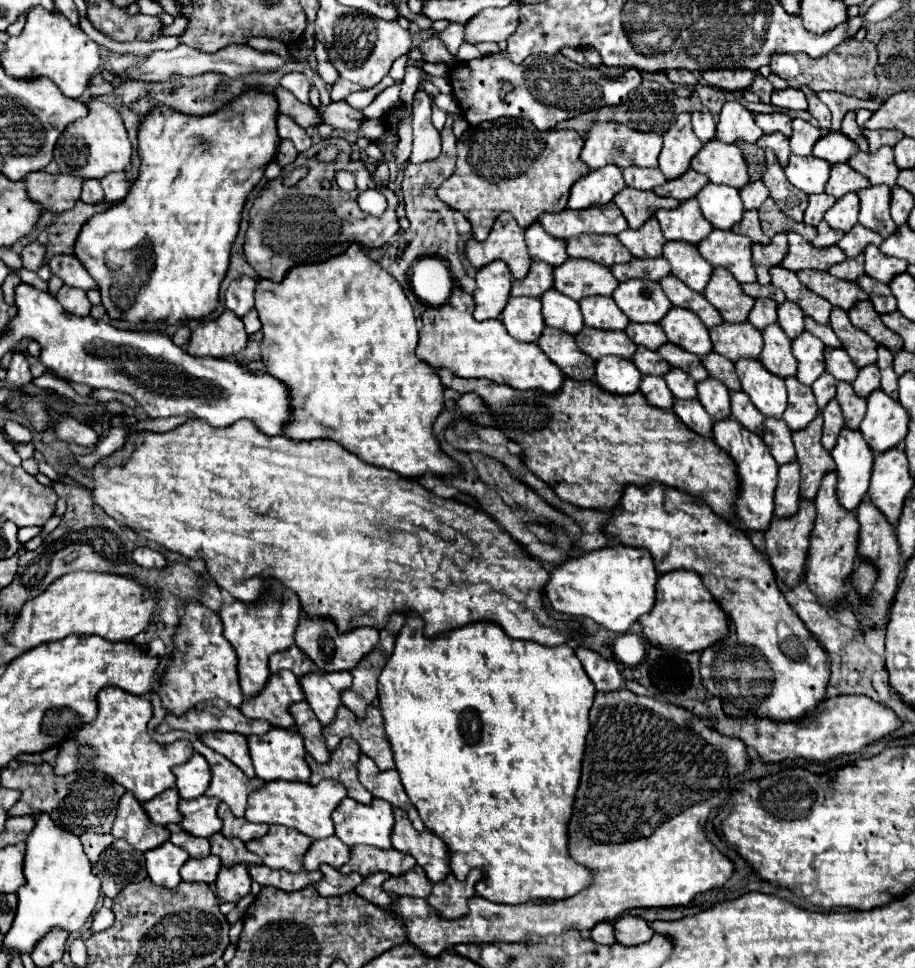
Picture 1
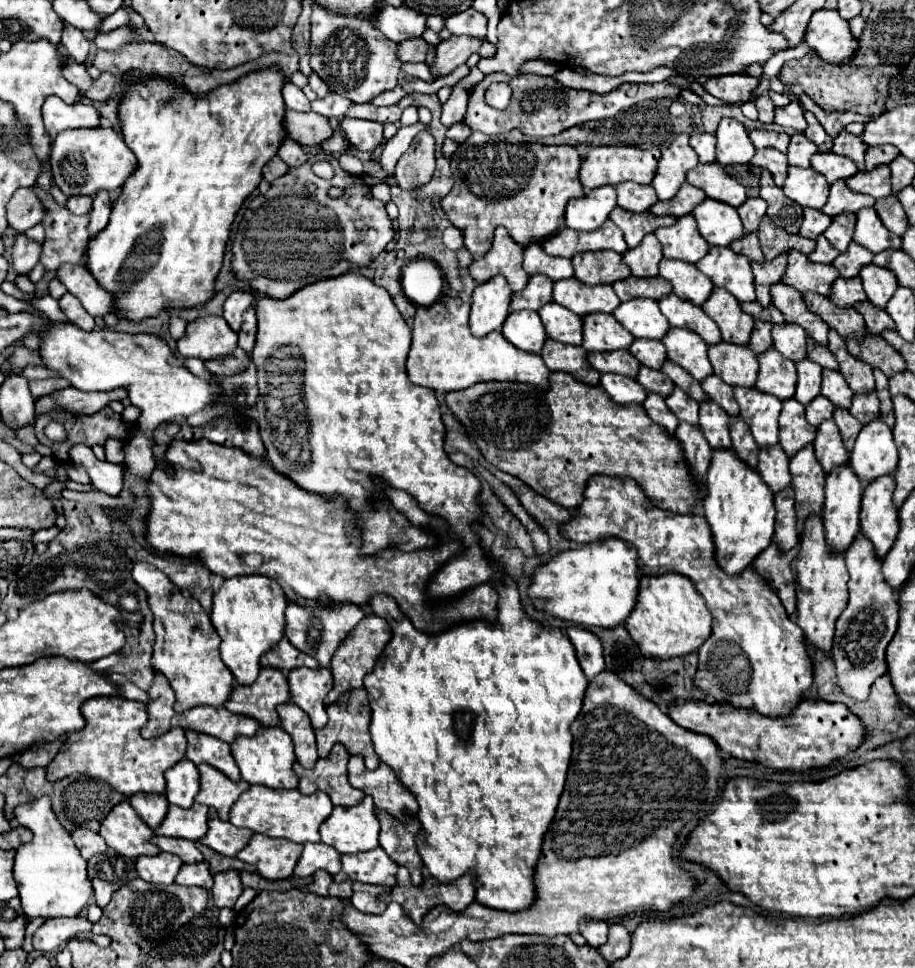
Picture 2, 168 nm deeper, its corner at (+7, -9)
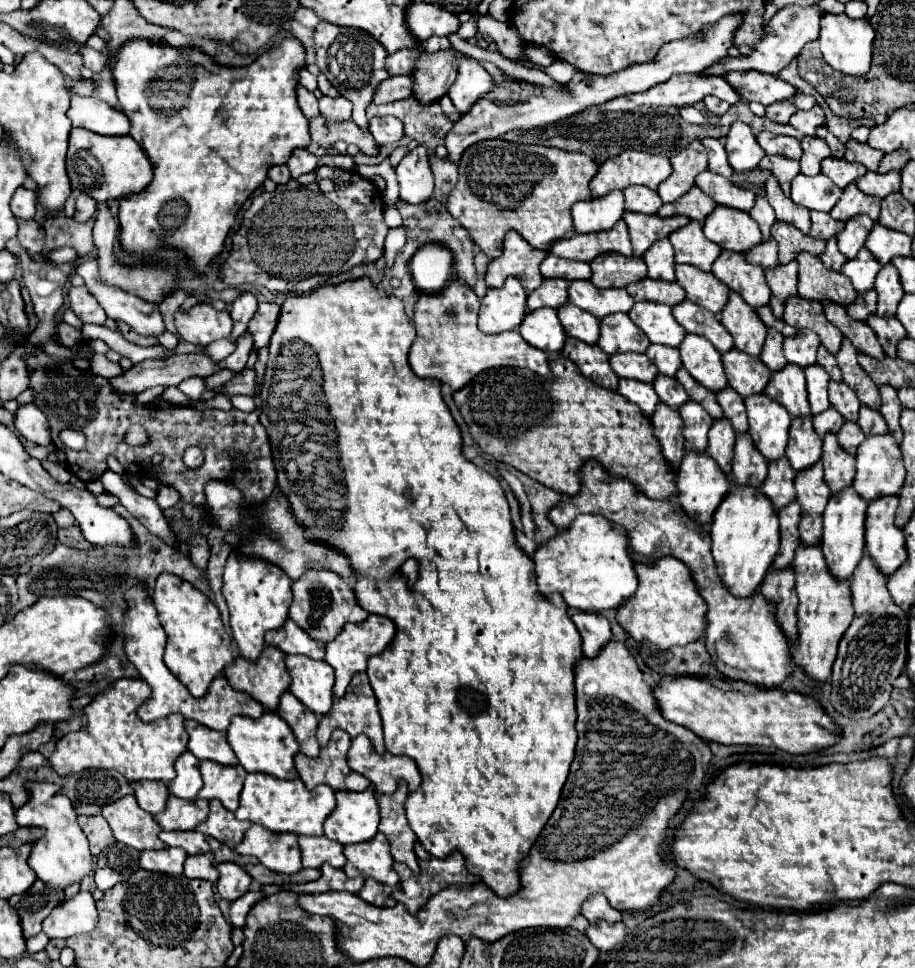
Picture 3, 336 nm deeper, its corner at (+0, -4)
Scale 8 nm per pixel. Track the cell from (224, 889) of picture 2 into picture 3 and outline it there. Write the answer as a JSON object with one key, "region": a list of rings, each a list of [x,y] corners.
{"region":[[[220,863],[216,865],[220,879],[216,883],[218,895],[226,901],[236,901],[244,893],[248,893],[248,887],[252,883],[252,877],[236,863]]]}

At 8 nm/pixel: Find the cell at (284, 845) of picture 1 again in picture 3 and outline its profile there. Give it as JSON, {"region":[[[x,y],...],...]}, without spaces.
{"region":[[[252,825],[236,851],[258,857],[264,867],[276,873],[292,875],[302,869],[298,835],[292,833],[272,833],[260,825]]]}

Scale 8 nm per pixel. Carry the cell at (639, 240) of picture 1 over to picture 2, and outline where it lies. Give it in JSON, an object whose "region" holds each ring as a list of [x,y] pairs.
{"region":[[[655,234],[645,236],[637,248],[627,250],[623,254],[625,264],[631,268],[631,274],[637,276],[637,278],[659,276],[661,258],[663,258],[661,242],[655,238]]]}

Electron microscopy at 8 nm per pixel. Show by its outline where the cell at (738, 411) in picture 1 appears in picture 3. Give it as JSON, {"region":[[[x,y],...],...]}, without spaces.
{"region":[[[738,433],[734,449],[734,467],[732,467],[734,481],[758,487],[766,479],[766,469],[768,469],[766,465],[768,461],[760,457],[760,451],[756,451],[752,437],[748,433]]]}

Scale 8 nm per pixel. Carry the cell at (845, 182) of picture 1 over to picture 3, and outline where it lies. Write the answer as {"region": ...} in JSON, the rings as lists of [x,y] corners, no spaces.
{"region":[[[852,183],[852,185],[848,185],[842,191],[842,197],[834,205],[834,209],[830,211],[830,215],[834,219],[838,219],[838,221],[846,221],[852,215],[860,215],[860,213],[866,213],[866,215],[870,215],[876,221],[878,215],[880,215],[880,197],[876,197],[876,195],[864,195]]]}

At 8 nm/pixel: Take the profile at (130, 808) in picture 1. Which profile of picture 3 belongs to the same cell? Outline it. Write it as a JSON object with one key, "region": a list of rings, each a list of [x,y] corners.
{"region":[[[126,795],[102,809],[102,817],[112,827],[116,841],[134,847],[138,851],[144,849],[164,849],[166,845],[158,839],[162,831],[156,819],[138,807],[134,795]]]}

